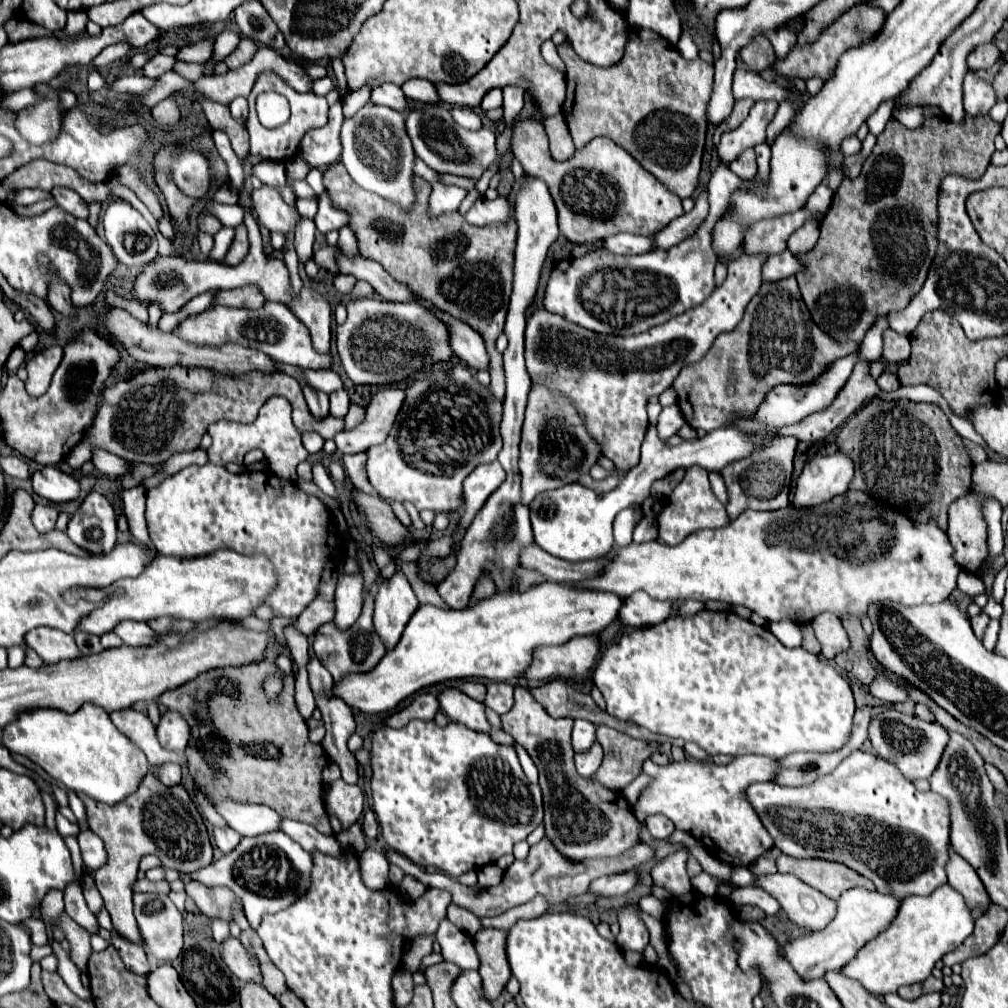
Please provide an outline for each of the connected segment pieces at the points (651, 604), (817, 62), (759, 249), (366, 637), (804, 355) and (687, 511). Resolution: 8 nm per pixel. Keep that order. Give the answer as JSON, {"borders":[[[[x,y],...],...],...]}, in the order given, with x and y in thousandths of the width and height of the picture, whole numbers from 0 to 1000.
{"borders":[[[[633,586],[627,588],[625,592],[619,594],[613,614],[621,620],[621,622],[647,622],[653,620],[657,616],[661,616],[667,610],[667,596],[655,596],[655,594],[645,594],[641,588]]],[[[849,5],[843,7],[839,13],[835,13],[821,29],[815,31],[815,35],[806,43],[806,45],[788,45],[784,55],[774,61],[770,59],[768,66],[778,74],[778,76],[794,76],[794,78],[802,78],[806,74],[813,74],[817,80],[823,76],[823,70],[827,68],[827,63],[831,61],[831,55],[835,55],[835,51],[839,51],[839,47],[845,47],[847,43],[855,43],[855,39],[863,39],[863,35],[867,35],[867,31],[875,29],[875,23],[879,19],[879,13],[875,9],[869,7],[859,7],[859,5]]],[[[800,205],[784,211],[784,213],[776,213],[776,217],[762,217],[756,221],[748,221],[742,229],[740,229],[740,239],[738,239],[738,249],[740,251],[760,251],[760,253],[768,253],[780,247],[780,239],[782,235],[796,225],[802,217],[811,219],[812,210],[806,211]]],[[[363,590],[361,594],[361,606],[357,610],[357,614],[345,624],[345,626],[335,626],[331,622],[331,618],[323,618],[319,620],[313,630],[312,630],[312,648],[317,654],[317,658],[329,668],[331,678],[335,678],[337,674],[341,674],[343,670],[353,670],[353,668],[363,668],[367,664],[371,664],[375,660],[375,656],[381,652],[381,642],[375,634],[375,630],[371,630],[371,622],[369,622],[369,604],[371,604],[371,594],[367,590]]],[[[782,275],[766,283],[756,283],[752,293],[748,293],[748,297],[742,301],[738,316],[726,328],[712,332],[696,358],[681,362],[667,384],[673,388],[673,404],[681,420],[688,426],[706,428],[708,424],[716,424],[716,420],[724,416],[728,408],[732,408],[732,412],[744,412],[764,384],[770,384],[772,380],[802,380],[808,372],[812,372],[812,368],[815,368],[819,360],[841,352],[847,344],[849,340],[831,344],[827,336],[810,324],[794,295],[790,277]]],[[[687,461],[681,465],[679,475],[673,479],[667,491],[657,495],[657,507],[653,511],[653,533],[663,541],[673,541],[673,537],[677,537],[687,527],[712,525],[712,523],[722,523],[722,521],[724,521],[724,513],[720,509],[720,503],[712,499],[704,483],[702,467],[692,461]]]]}

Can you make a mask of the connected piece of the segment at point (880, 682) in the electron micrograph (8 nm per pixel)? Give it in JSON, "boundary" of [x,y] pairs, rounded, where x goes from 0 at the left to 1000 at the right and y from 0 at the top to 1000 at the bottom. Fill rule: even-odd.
{"boundary":[[[875,666],[867,674],[867,678],[861,680],[861,684],[863,684],[863,688],[867,691],[871,691],[875,695],[887,695],[887,697],[889,695],[901,695],[903,693],[901,691],[903,686],[899,686],[897,682],[899,682],[897,678],[886,678],[886,675],[878,672]]]}

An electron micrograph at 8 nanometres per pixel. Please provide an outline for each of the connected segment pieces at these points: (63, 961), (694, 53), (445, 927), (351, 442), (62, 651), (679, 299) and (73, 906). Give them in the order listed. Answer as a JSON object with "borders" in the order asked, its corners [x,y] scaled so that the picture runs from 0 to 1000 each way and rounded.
{"borders":[[[[50,932],[49,937],[51,938],[58,951],[57,964],[63,971],[65,977],[73,986],[75,986],[80,991],[87,993],[90,992],[90,984],[80,975],[80,964],[70,953],[67,945],[61,940],[60,937],[55,932]]],[[[677,31],[677,37],[675,37],[671,49],[675,51],[675,55],[679,59],[692,59],[692,53],[694,53],[694,49],[688,45],[688,41],[685,39],[685,35],[681,31]]],[[[444,912],[437,916],[435,936],[438,939],[438,949],[442,953],[454,957],[456,961],[474,961],[474,947],[470,943],[468,932]]],[[[393,383],[381,384],[369,392],[367,400],[365,400],[365,410],[363,410],[363,418],[349,426],[349,428],[337,428],[331,438],[337,449],[357,449],[363,447],[363,443],[379,439],[391,418],[393,412],[399,406],[399,400],[403,396],[401,386],[395,386]]],[[[36,622],[28,626],[24,636],[42,652],[44,658],[52,660],[62,654],[77,654],[81,648],[73,636],[73,630],[58,626],[54,622]]],[[[756,142],[749,145],[748,150],[752,170],[746,179],[734,178],[724,170],[722,162],[714,158],[710,160],[702,182],[704,213],[696,221],[696,227],[690,229],[690,233],[665,247],[649,247],[637,253],[611,253],[599,247],[597,241],[593,241],[575,257],[558,257],[552,261],[544,275],[540,289],[540,307],[593,330],[629,332],[643,328],[645,324],[659,320],[669,313],[696,303],[708,289],[710,253],[704,245],[704,229],[708,221],[722,209],[722,197],[728,188],[740,186],[742,188],[748,180],[760,180],[764,146]]],[[[71,874],[71,876],[65,878],[65,882],[63,882],[63,898],[65,898],[65,906],[77,918],[81,918],[85,924],[89,924],[89,928],[97,926],[97,912],[85,900],[81,880],[79,880],[77,874]]]]}

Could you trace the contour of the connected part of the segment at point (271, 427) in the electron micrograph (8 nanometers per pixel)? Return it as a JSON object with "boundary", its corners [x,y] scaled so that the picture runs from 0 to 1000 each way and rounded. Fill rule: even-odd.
{"boundary":[[[268,394],[260,402],[256,416],[248,422],[220,416],[206,424],[206,432],[210,434],[210,441],[206,445],[206,457],[212,461],[224,461],[224,459],[240,461],[240,455],[248,445],[260,445],[264,455],[268,457],[268,465],[274,471],[284,471],[284,475],[296,475],[294,461],[306,453],[306,447],[300,441],[300,430],[294,426],[290,418],[290,404],[284,394]]]}

